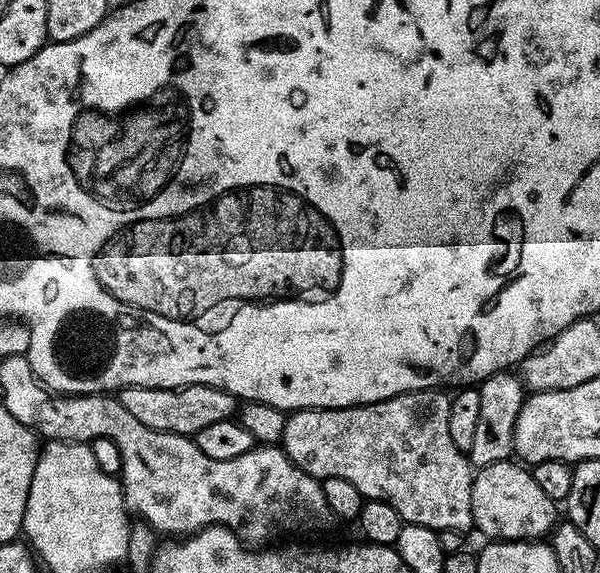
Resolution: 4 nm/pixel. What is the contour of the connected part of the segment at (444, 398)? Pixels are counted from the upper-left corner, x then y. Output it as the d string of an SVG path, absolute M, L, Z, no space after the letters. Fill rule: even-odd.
M443 390L403 392L376 404L359 404L356 408L300 408L292 411L285 422L281 447L301 470L322 482L329 478L345 478L368 500L389 502L408 524L420 524L434 532L468 531L474 525L469 491L468 453L453 446L449 435L451 396Z

